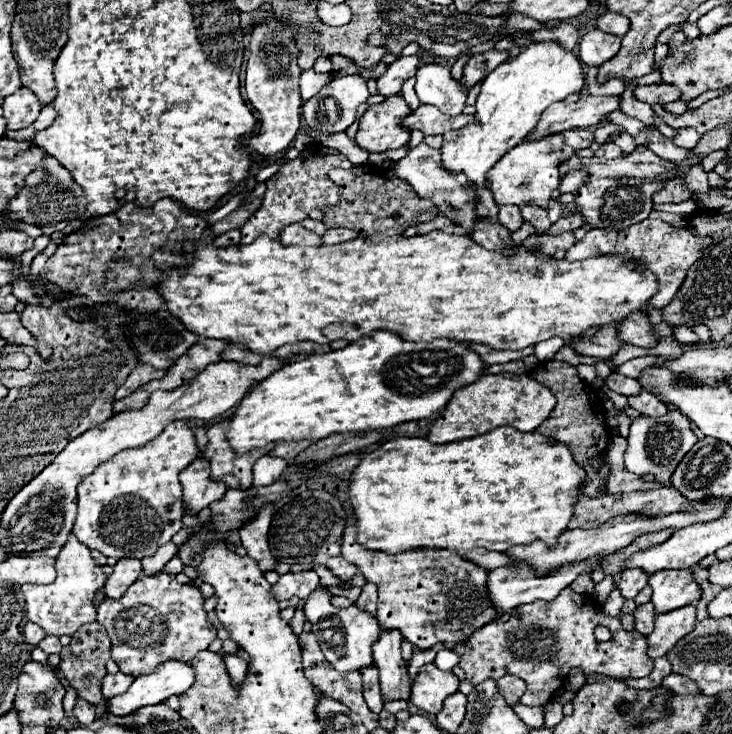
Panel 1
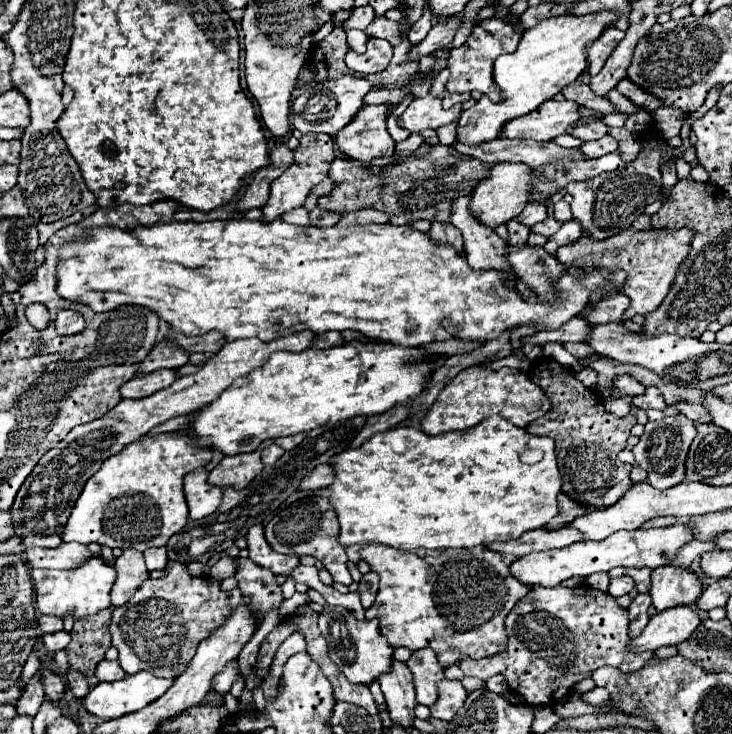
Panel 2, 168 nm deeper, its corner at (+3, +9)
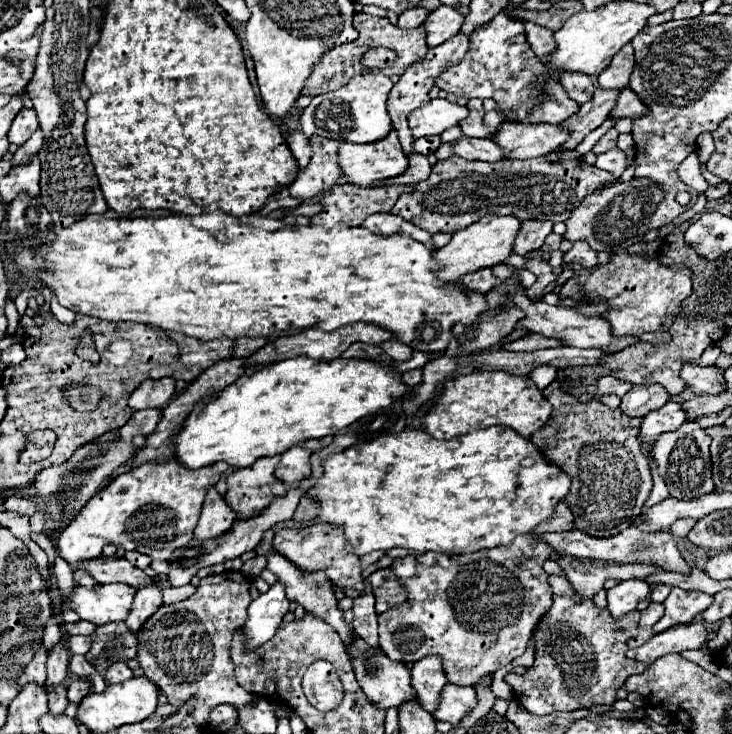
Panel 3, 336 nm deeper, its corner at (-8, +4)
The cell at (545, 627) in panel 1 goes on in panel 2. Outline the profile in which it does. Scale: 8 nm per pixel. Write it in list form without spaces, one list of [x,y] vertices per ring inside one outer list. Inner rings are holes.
[[[533,586],[531,592],[511,610],[505,626],[509,634],[505,654],[495,654],[493,658],[483,660],[465,658],[465,662],[459,662],[459,668],[465,676],[475,676],[481,680],[503,674],[509,690],[523,696],[529,706],[557,704],[569,696],[577,682],[589,678],[601,666],[615,666],[623,672],[635,672],[649,662],[649,658],[653,658],[651,652],[635,654],[627,648],[631,640],[627,636],[627,610],[621,608],[613,596],[591,586]]]

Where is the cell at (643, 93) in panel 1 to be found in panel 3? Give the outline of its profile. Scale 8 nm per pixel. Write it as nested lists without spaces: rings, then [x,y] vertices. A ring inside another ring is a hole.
[[[626,87],[620,97],[618,97],[618,103],[616,107],[612,109],[610,117],[616,117],[616,119],[622,119],[622,117],[630,117],[630,119],[638,119],[642,115],[648,115],[648,107],[640,101],[640,97],[634,95],[634,91],[630,87]]]

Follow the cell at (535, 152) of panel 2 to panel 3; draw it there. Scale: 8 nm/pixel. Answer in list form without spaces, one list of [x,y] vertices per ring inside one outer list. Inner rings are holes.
[[[460,137],[458,141],[454,141],[454,153],[470,159],[470,161],[502,161],[504,159],[504,151],[502,147],[498,147],[498,143],[494,139],[474,139],[474,137]]]

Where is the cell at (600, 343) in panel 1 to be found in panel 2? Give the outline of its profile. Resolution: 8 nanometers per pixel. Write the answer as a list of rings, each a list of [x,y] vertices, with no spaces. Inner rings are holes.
[[[571,318],[569,322],[565,322],[565,326],[557,328],[557,330],[543,330],[537,332],[533,336],[525,336],[523,344],[547,344],[547,342],[585,342],[585,336],[589,334],[591,326],[583,320],[583,318]]]

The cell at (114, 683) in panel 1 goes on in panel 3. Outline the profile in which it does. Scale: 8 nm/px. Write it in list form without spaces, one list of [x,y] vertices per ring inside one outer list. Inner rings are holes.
[[[114,663],[108,671],[106,671],[106,681],[108,683],[122,683],[122,681],[128,681],[134,677],[134,671],[126,665],[126,663]]]

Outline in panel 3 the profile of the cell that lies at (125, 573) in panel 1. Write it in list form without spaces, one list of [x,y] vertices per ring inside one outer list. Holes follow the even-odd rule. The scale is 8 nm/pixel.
[[[152,581],[152,585],[140,587],[136,591],[136,599],[132,601],[132,611],[128,613],[126,619],[128,629],[136,633],[142,627],[142,623],[148,619],[148,615],[152,615],[160,605],[162,605],[160,581]]]

